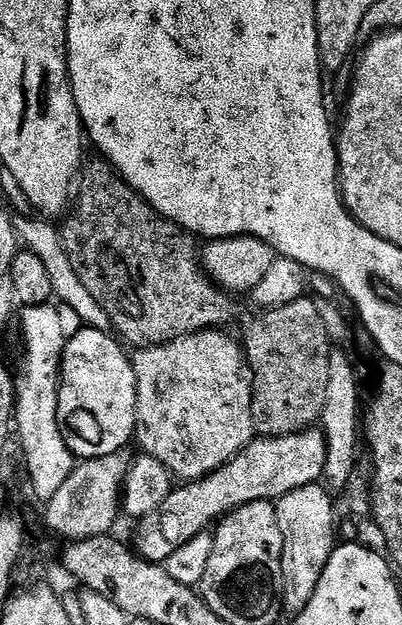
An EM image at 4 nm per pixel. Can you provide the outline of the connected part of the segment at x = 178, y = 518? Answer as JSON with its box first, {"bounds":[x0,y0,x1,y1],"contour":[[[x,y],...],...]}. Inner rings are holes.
{"bounds":[131,427,327,563],"contour":[[[310,427],[286,437],[258,436],[235,459],[214,473],[174,488],[151,515],[140,518],[136,522],[137,534],[131,540],[132,548],[138,557],[150,563],[164,563],[179,547],[220,522],[226,513],[256,501],[275,503],[299,487],[318,484],[324,478],[326,463],[327,443],[320,428]]]}

